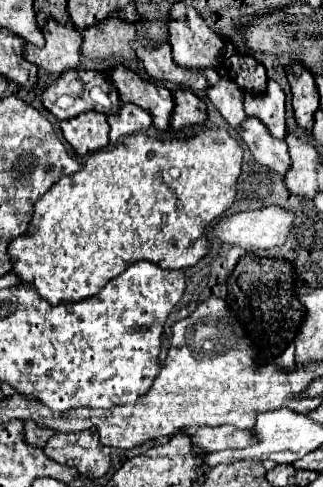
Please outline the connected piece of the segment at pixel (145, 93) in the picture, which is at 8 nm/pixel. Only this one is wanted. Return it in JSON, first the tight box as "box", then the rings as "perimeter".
{"box":[110,65,174,131],"perimeter":[[[122,65],[112,69],[110,79],[118,87],[122,103],[134,103],[140,109],[148,111],[152,115],[156,129],[162,129],[162,131],[170,129],[174,97],[166,87],[144,81],[140,75],[132,73]]]}

